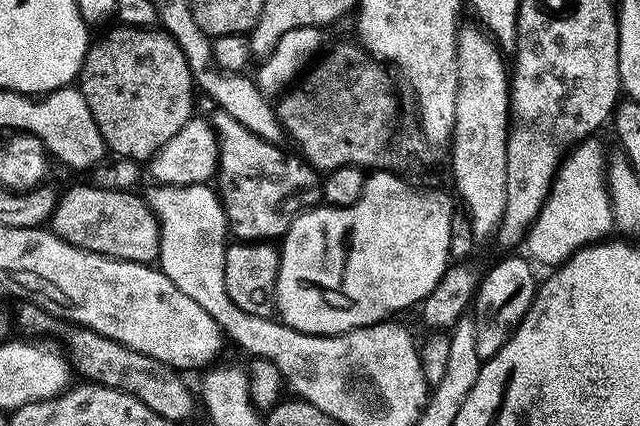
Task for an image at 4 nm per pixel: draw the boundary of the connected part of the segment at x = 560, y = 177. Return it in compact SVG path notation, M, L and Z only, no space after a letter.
M595 137L585 138L577 142L567 151L561 161L560 169L552 182L552 189L548 191L548 198L542 204L532 227L526 235L527 253L537 263L555 268L576 250L599 242L613 233L612 201L608 195L608 179L606 177L606 153L596 143Z

